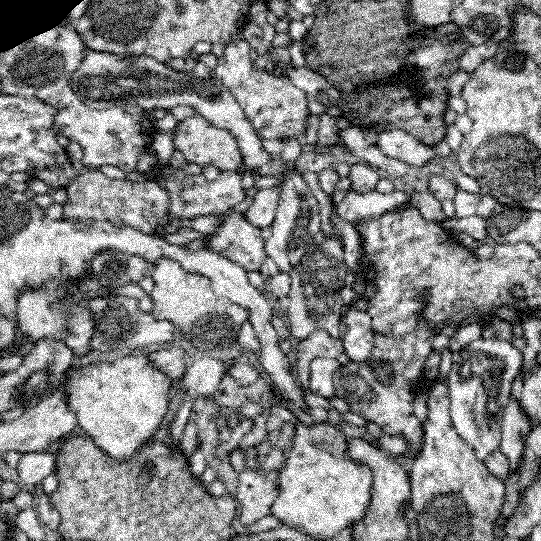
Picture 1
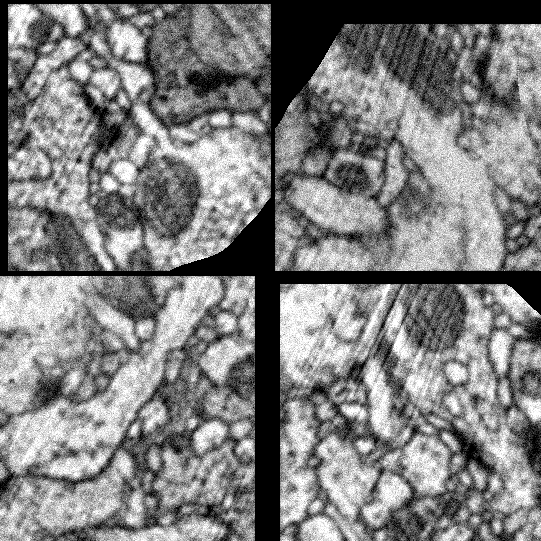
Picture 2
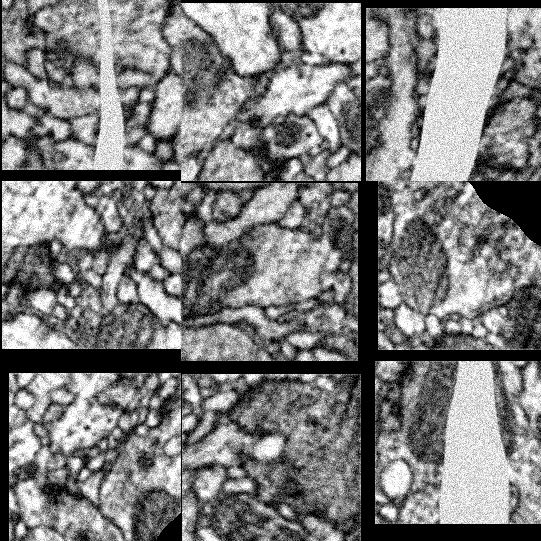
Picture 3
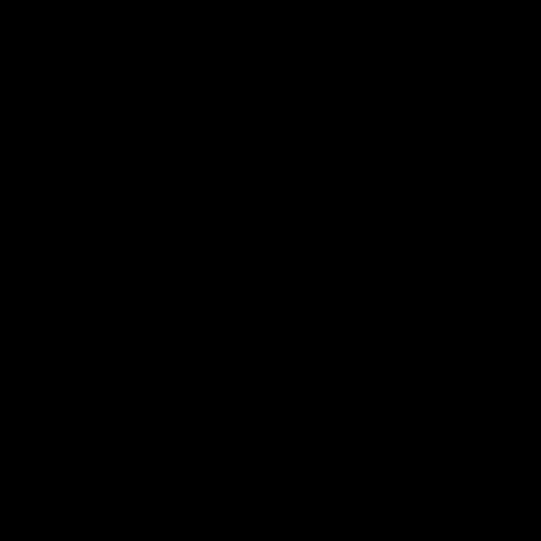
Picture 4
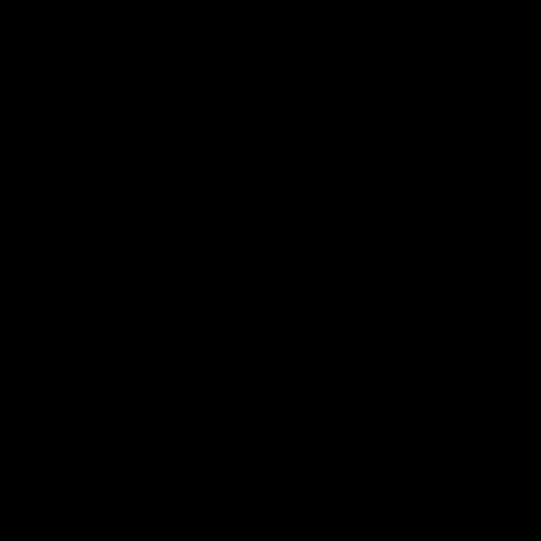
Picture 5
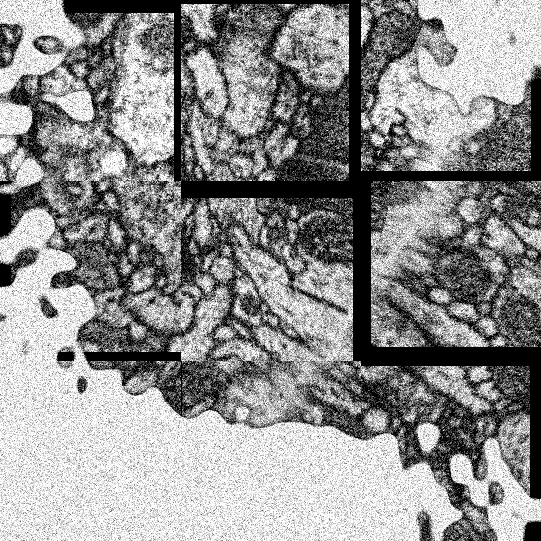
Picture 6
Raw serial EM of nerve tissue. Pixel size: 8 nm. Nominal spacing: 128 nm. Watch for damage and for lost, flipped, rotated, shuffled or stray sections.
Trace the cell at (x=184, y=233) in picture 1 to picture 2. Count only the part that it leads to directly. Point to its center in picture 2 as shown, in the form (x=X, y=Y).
(x=503, y=201)

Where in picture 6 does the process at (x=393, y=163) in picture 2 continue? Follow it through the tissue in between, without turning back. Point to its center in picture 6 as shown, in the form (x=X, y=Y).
(x=499, y=238)

